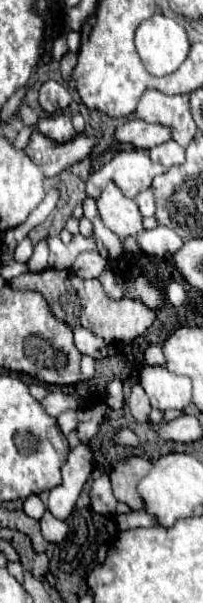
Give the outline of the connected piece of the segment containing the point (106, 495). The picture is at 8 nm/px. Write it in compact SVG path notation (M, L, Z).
M105 473L93 481L91 491L89 491L89 499L91 499L91 509L95 513L101 513L101 515L113 515L115 513L117 499L113 497L113 491L109 487L109 477Z

